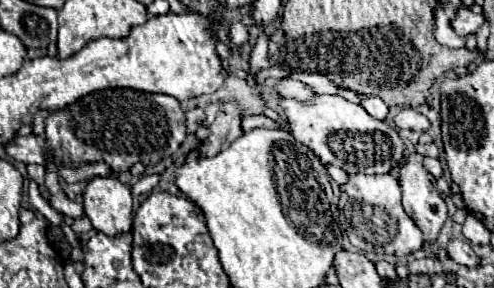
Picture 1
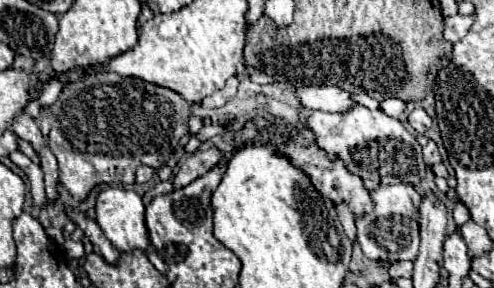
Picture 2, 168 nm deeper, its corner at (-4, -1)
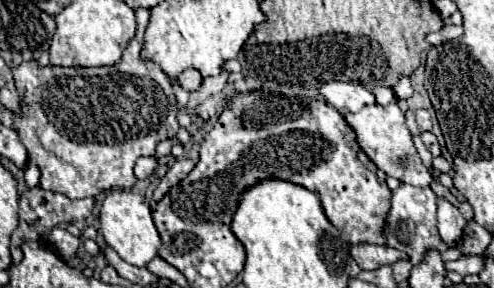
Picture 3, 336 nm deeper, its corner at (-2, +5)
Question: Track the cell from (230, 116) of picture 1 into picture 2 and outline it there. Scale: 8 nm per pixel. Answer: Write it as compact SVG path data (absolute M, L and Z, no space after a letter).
M211 146L207 150L197 150L195 154L191 154L179 168L179 172L175 174L173 186L175 188L183 188L187 184L191 184L195 178L205 176L219 160L223 158L223 150L219 150L217 146Z

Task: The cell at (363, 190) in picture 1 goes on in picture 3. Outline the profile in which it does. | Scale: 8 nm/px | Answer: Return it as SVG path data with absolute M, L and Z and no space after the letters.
M401 184L397 190L393 190L391 212L385 222L387 244L397 250L407 252L413 266L421 264L421 260L423 260L425 252L429 252L429 248L439 250L439 252L451 248L451 244L445 244L437 232L435 210L437 210L437 196L433 194L431 188L417 188L411 184Z

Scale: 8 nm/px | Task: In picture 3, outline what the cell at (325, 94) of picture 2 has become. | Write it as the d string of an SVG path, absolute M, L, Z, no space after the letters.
M327 82L319 92L325 102L335 106L337 110L345 108L349 112L359 112L365 104L375 104L373 92L353 82Z

